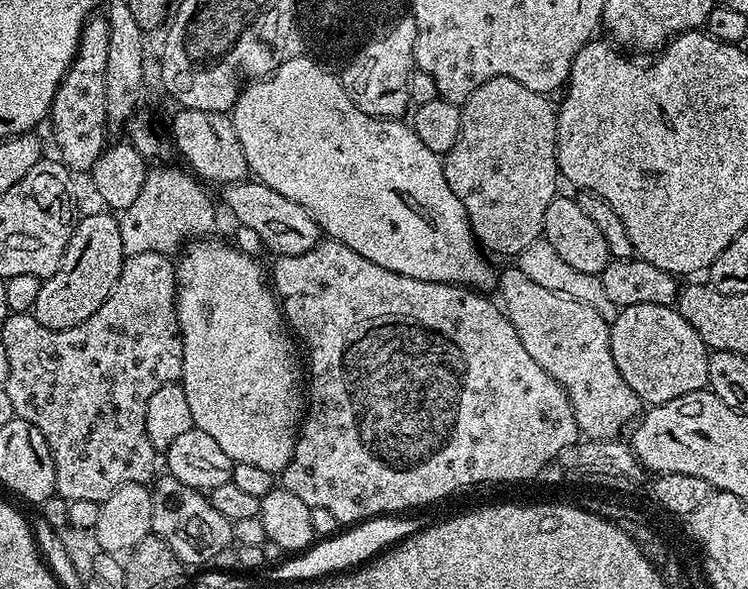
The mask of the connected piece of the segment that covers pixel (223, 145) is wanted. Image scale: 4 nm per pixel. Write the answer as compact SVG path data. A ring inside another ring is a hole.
M180 108L176 112L172 120L171 136L175 151L177 148L189 165L186 166L199 179L207 183L218 182L217 185L223 186L249 177L246 156L229 115L189 108Z

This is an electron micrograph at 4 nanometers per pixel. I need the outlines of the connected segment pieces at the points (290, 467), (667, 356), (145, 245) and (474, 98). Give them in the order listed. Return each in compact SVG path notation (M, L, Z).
M331 238L321 239L319 244L302 254L276 256L274 262L276 265L272 272L270 268L270 283L282 301L287 327L308 351L306 411L298 429L294 454L282 473L283 488L302 498L306 506L330 510L341 526L351 526L376 516L404 514L423 504L447 501L444 492L451 491L456 485L486 486L492 479L516 479L520 476L535 481L539 472L551 460L553 463L564 448L581 439L580 427L563 386L554 382L554 378L550 378L534 358L530 358L507 315L497 305L496 309L479 291L459 284L435 284L406 278L406 274L394 274L394 270L374 266L370 258L362 258L362 254L350 250L350 246Z
M639 304L638 306L630 306L617 311L615 320L611 321L610 327L610 350L614 354L614 363L618 366L618 374L622 374L622 378L626 378L626 386L630 386L630 390L634 390L634 394L638 394L638 398L648 406L661 404L662 402L670 402L674 398L682 398L682 394L690 394L691 392L701 391L708 383L708 357L710 349L702 342L702 338L698 338L698 330L694 330L694 326L690 326L690 322L686 322L686 318L682 318L682 314L675 307L667 304Z
M153 167L146 182L142 182L138 198L134 198L134 202L130 202L130 206L119 213L125 256L157 252L160 248L167 248L172 254L180 243L185 243L184 236L204 238L215 230L216 208L211 198L204 193L205 185L195 175L184 172L176 168Z
M499 76L498 78L490 78L490 82L482 82L482 86L478 86L478 90L474 90L470 94L470 98L464 100L460 109L458 142L454 142L454 146L443 157L444 177L450 186L450 190L454 190L455 196L458 197L458 202L462 202L472 227L472 233L476 235L477 241L487 251L489 248L490 251L497 252L500 256L515 258L519 256L522 250L526 250L526 246L530 246L530 242L541 239L544 230L544 219L546 218L546 206L550 206L550 202L558 195L558 188L556 188L556 180L558 181L558 169L556 166L556 113L558 108L555 103L551 104L548 100L551 99L545 93L530 90L527 86L522 86L522 82L514 82L514 78Z

